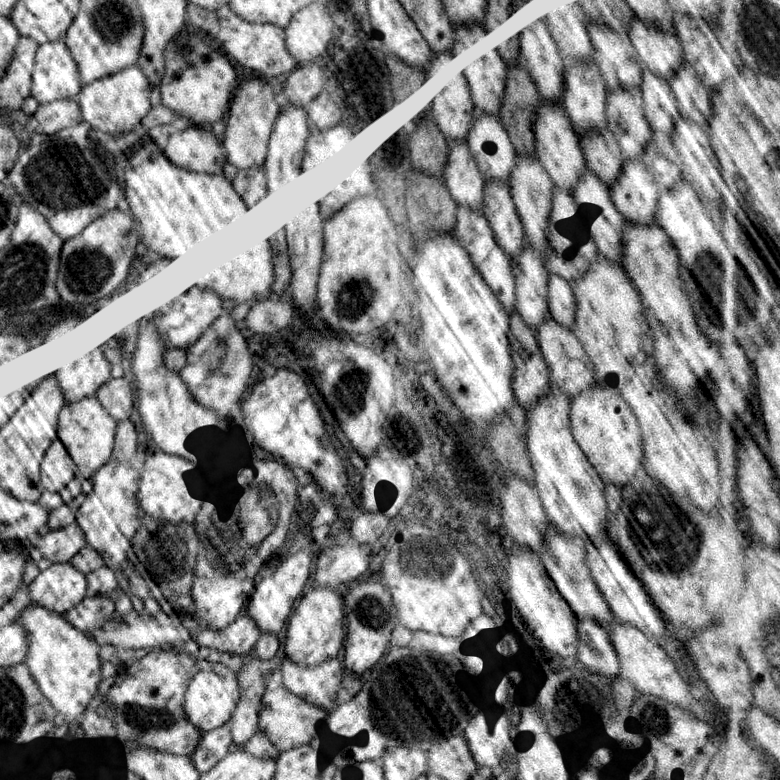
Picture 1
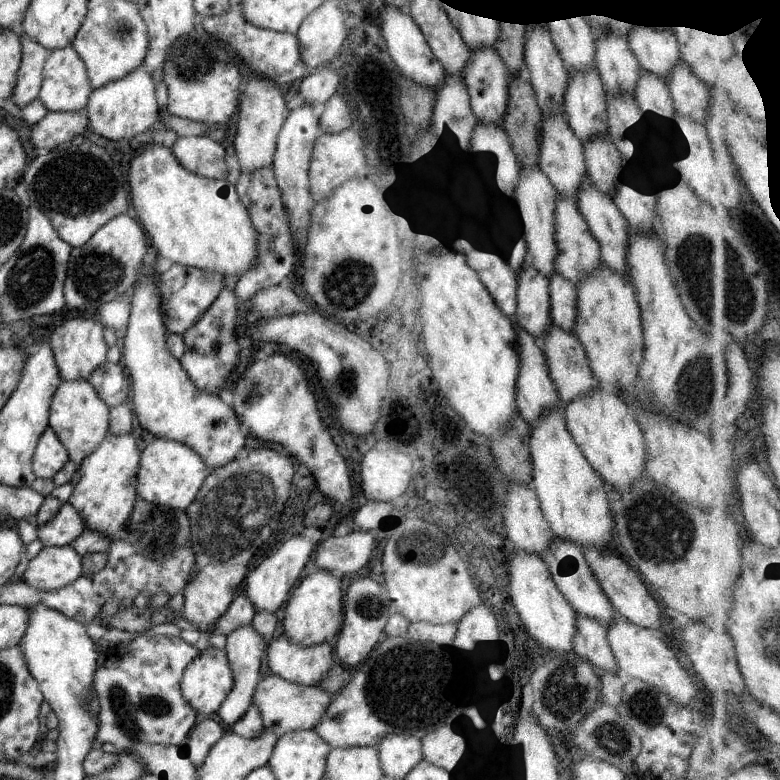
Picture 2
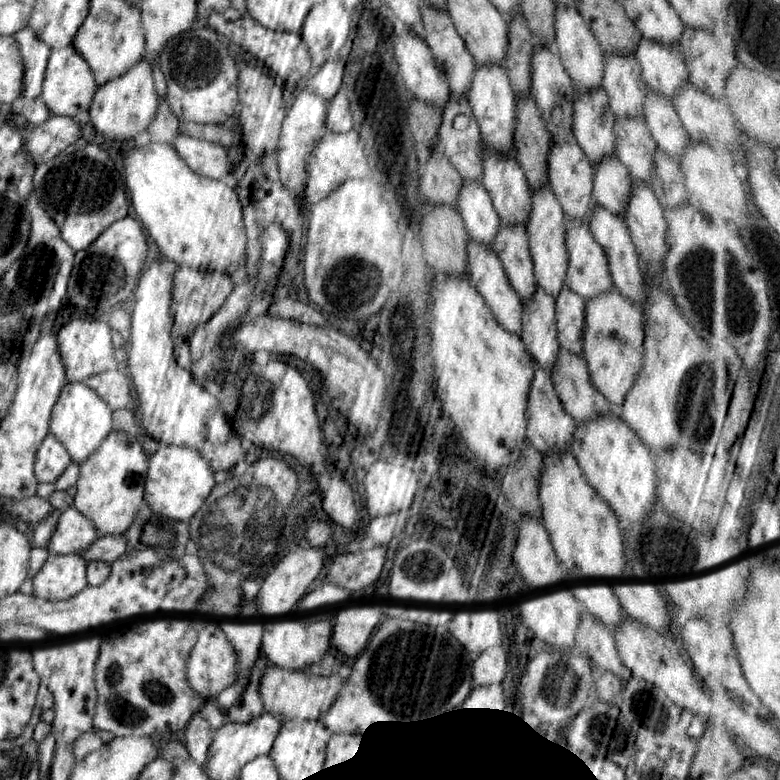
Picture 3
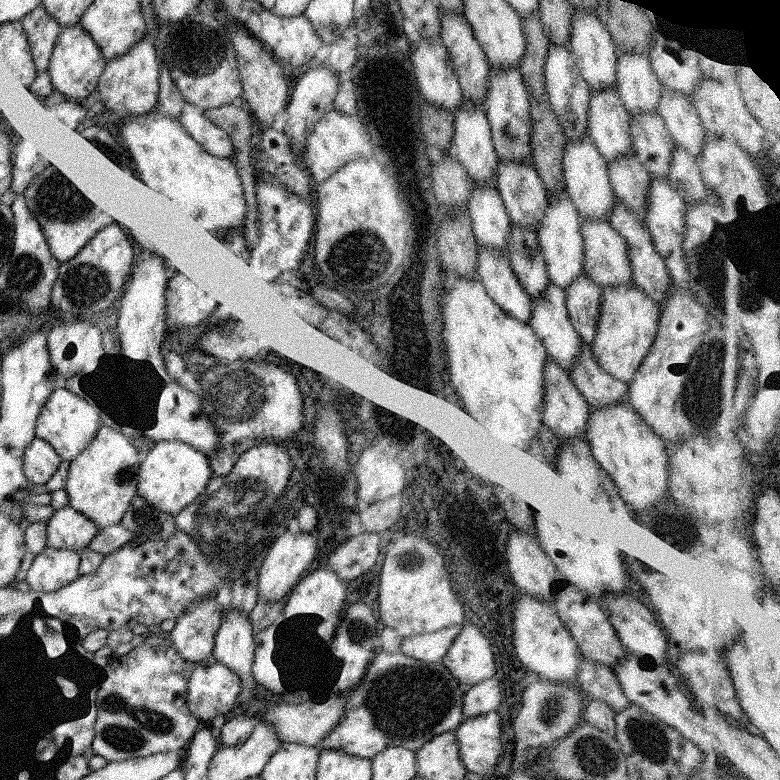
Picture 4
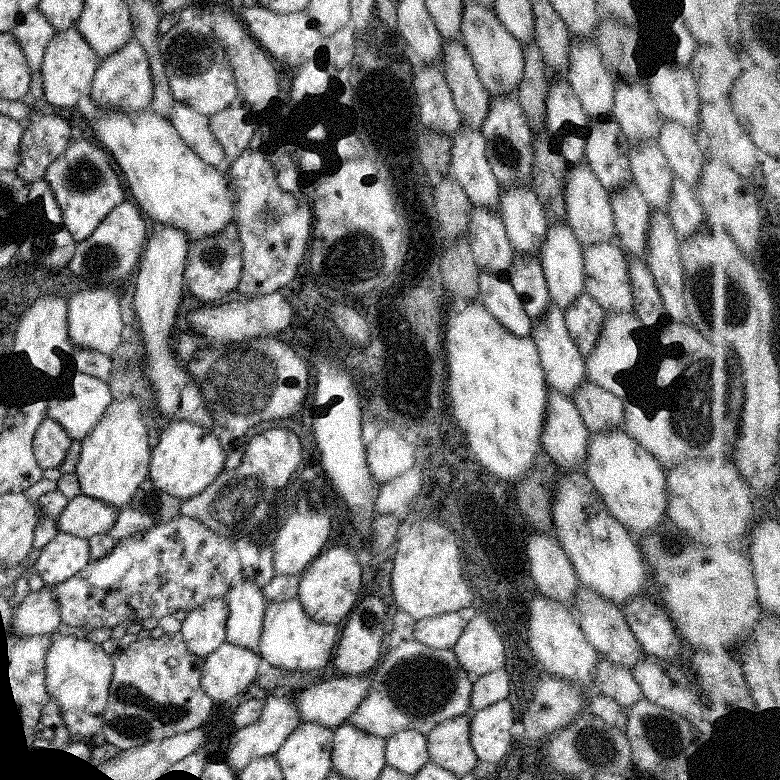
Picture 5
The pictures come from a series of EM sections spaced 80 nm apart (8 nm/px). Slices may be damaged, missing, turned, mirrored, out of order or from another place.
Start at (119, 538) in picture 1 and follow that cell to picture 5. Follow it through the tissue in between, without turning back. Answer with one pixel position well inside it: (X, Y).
(115, 458)

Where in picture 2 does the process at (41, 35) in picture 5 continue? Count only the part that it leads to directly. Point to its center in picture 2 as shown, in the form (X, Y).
(30, 77)

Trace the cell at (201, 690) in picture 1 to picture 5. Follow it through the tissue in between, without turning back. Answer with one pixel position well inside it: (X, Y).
(226, 673)

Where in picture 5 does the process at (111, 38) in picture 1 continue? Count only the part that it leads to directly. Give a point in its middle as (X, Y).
(106, 24)

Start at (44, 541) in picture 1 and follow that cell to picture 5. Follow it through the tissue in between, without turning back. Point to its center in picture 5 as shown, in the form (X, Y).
(85, 516)

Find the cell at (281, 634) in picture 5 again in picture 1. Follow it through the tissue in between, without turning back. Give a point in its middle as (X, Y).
(318, 685)

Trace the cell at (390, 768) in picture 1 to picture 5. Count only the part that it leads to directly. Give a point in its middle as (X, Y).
(406, 751)

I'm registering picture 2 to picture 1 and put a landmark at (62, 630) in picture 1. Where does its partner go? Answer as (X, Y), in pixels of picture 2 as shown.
(52, 614)

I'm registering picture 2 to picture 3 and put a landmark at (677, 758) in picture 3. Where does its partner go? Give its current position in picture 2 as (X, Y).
(678, 763)

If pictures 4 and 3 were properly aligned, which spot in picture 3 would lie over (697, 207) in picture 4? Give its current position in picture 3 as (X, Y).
(686, 229)

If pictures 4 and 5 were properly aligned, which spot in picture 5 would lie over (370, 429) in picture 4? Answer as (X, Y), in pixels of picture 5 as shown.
(378, 418)

